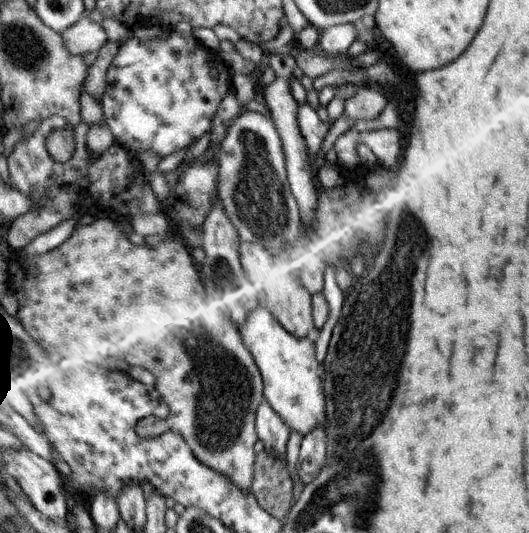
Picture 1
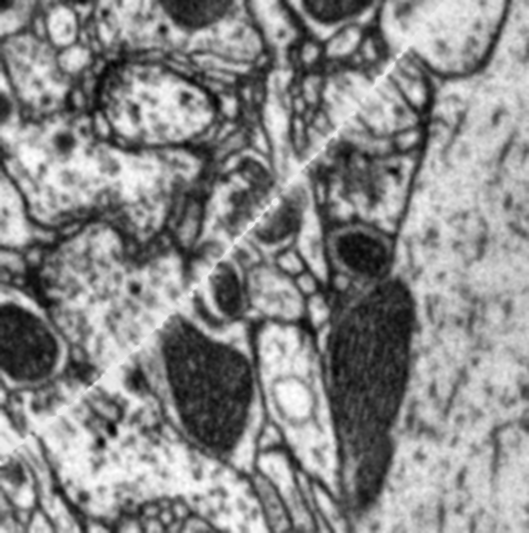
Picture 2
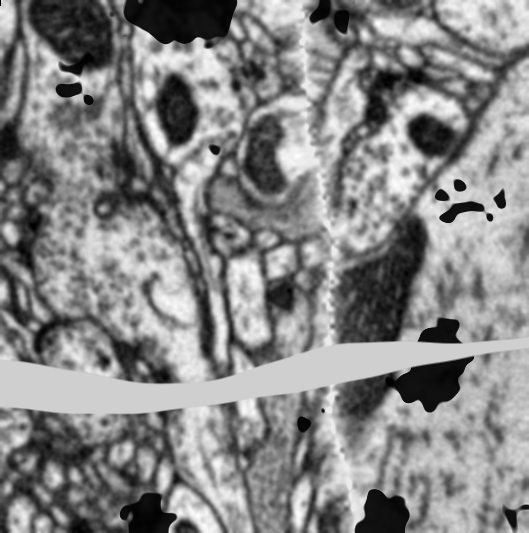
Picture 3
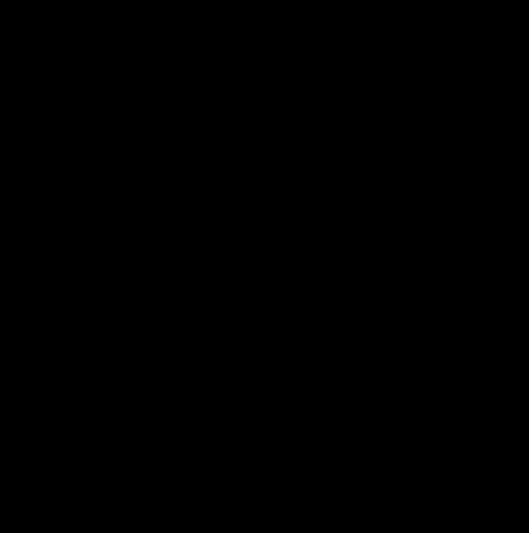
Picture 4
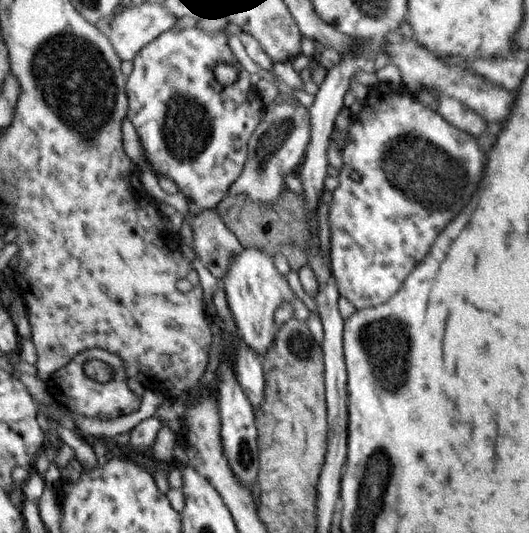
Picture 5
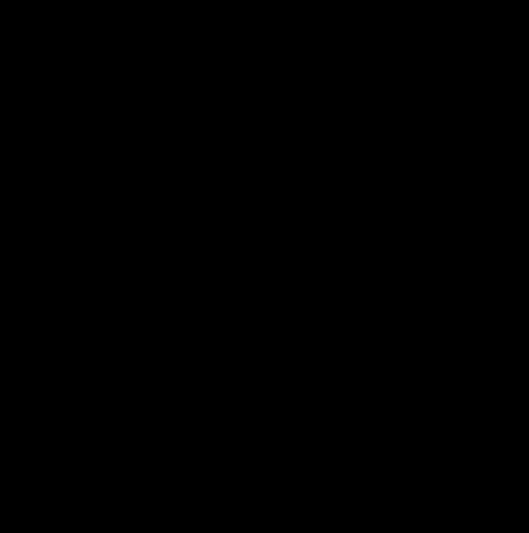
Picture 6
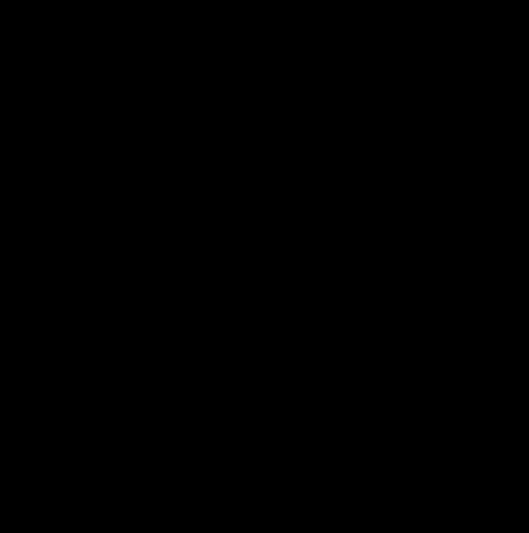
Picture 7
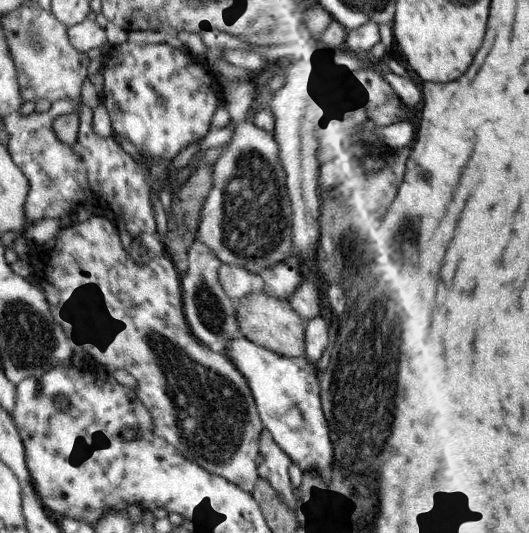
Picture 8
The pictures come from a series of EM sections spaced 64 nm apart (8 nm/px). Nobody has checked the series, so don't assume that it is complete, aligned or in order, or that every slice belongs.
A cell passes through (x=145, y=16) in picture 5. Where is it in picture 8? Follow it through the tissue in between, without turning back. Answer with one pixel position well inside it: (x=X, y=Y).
(x=90, y=34)

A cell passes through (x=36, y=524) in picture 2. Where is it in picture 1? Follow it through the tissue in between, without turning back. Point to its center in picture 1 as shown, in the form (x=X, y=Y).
(x=56, y=532)

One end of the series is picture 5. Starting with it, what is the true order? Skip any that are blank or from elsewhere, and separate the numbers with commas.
5, 3, 1, 8, 2

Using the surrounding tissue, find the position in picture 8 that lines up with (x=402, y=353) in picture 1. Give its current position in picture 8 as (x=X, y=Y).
(x=392, y=386)

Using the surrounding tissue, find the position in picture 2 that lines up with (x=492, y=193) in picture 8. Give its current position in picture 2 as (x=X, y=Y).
(x=503, y=198)

